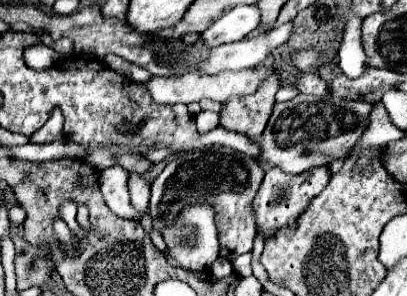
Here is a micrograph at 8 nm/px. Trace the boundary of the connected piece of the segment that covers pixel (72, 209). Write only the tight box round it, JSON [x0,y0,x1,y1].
[60,201,78,229]

